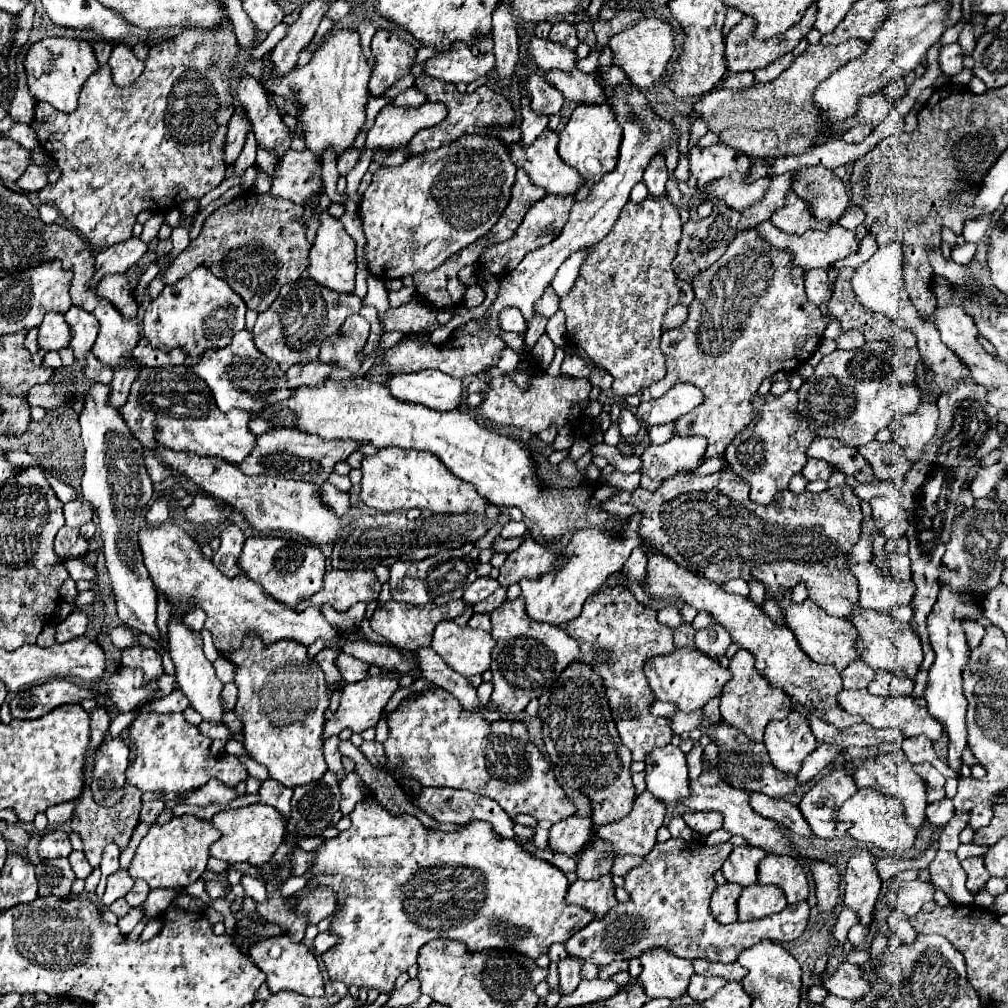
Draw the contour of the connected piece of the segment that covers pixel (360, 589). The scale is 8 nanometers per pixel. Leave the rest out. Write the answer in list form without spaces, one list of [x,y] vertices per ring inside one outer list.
[[[329,570],[325,574],[323,588],[297,606],[297,612],[303,612],[309,606],[321,606],[329,602],[339,612],[347,612],[357,602],[373,602],[379,598],[381,582],[375,578],[373,570]]]

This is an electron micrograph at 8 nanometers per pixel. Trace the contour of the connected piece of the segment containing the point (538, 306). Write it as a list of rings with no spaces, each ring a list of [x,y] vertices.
[[[549,286],[543,296],[535,302],[534,311],[543,314],[545,318],[551,318],[559,308],[559,298],[554,290]]]

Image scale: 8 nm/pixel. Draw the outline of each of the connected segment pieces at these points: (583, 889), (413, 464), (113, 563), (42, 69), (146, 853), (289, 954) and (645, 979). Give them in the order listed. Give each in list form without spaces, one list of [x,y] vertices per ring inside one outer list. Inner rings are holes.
[[[605,876],[603,880],[575,880],[565,896],[567,904],[581,906],[595,914],[595,918],[603,918],[605,912],[609,912],[615,904],[615,884],[611,876]]]
[[[381,448],[373,456],[365,456],[361,462],[361,494],[359,498],[379,510],[379,512],[397,512],[397,510],[429,510],[431,514],[459,514],[473,512],[477,518],[487,522],[485,510],[491,502],[477,492],[471,482],[463,482],[453,476],[447,466],[429,452],[403,450],[403,448]]]
[[[93,386],[79,416],[81,438],[85,444],[85,474],[81,478],[81,494],[93,506],[99,518],[105,566],[113,584],[121,622],[159,640],[161,632],[155,624],[157,594],[137,544],[137,532],[145,524],[147,506],[153,498],[153,482],[147,474],[147,468],[143,466],[143,446],[131,434],[121,414],[107,406],[109,390],[109,386]],[[127,472],[131,472],[131,478]]]
[[[43,38],[29,46],[23,58],[27,86],[35,100],[49,102],[61,112],[73,112],[79,104],[79,94],[93,70],[99,68],[91,42],[73,38]]]
[[[195,816],[171,818],[163,826],[151,826],[135,852],[135,858],[129,866],[129,876],[133,880],[143,878],[151,890],[189,886],[203,876],[209,860],[209,846],[217,842],[217,838],[219,830],[211,822],[197,820]]]
[[[277,936],[269,938],[269,942],[257,942],[251,950],[253,962],[267,974],[267,986],[273,994],[281,990],[293,990],[303,996],[321,996],[323,994],[323,978],[319,972],[319,964],[315,960],[315,954],[303,944],[293,942],[289,936]]]
[[[649,948],[639,956],[643,966],[641,984],[649,998],[677,998],[687,992],[693,966],[685,958],[677,958],[667,948]]]

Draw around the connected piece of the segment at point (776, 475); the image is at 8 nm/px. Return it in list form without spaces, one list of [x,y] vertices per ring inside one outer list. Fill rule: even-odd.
[[[787,390],[783,396],[775,398],[767,394],[765,398],[753,398],[755,412],[759,414],[757,422],[751,424],[727,450],[727,462],[731,470],[749,482],[751,486],[751,502],[759,502],[765,506],[777,504],[777,494],[789,488],[789,480],[793,474],[803,472],[807,462],[807,448],[817,438],[815,432],[807,428],[805,418],[797,412],[797,392]]]

